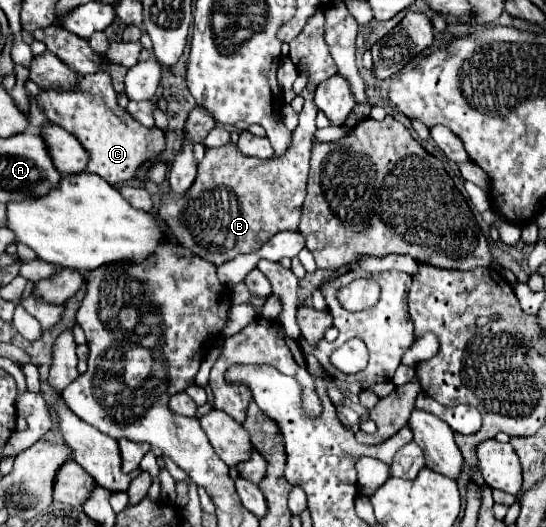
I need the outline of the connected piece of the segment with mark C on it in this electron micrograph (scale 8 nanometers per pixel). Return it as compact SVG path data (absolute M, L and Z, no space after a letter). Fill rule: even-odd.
M106 65L94 75L80 75L80 85L74 91L42 91L38 103L50 123L72 133L90 153L88 171L100 175L110 185L134 179L146 161L156 161L164 151L166 141L160 129L148 129L134 121L116 101Z

